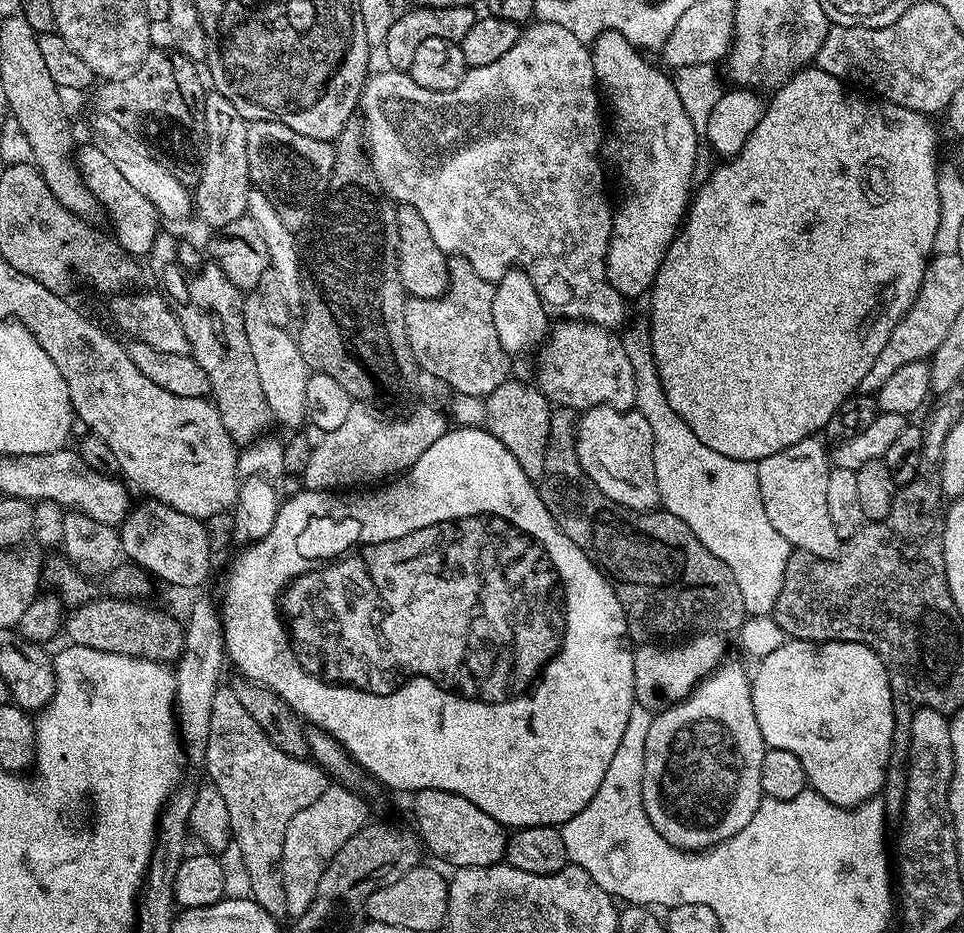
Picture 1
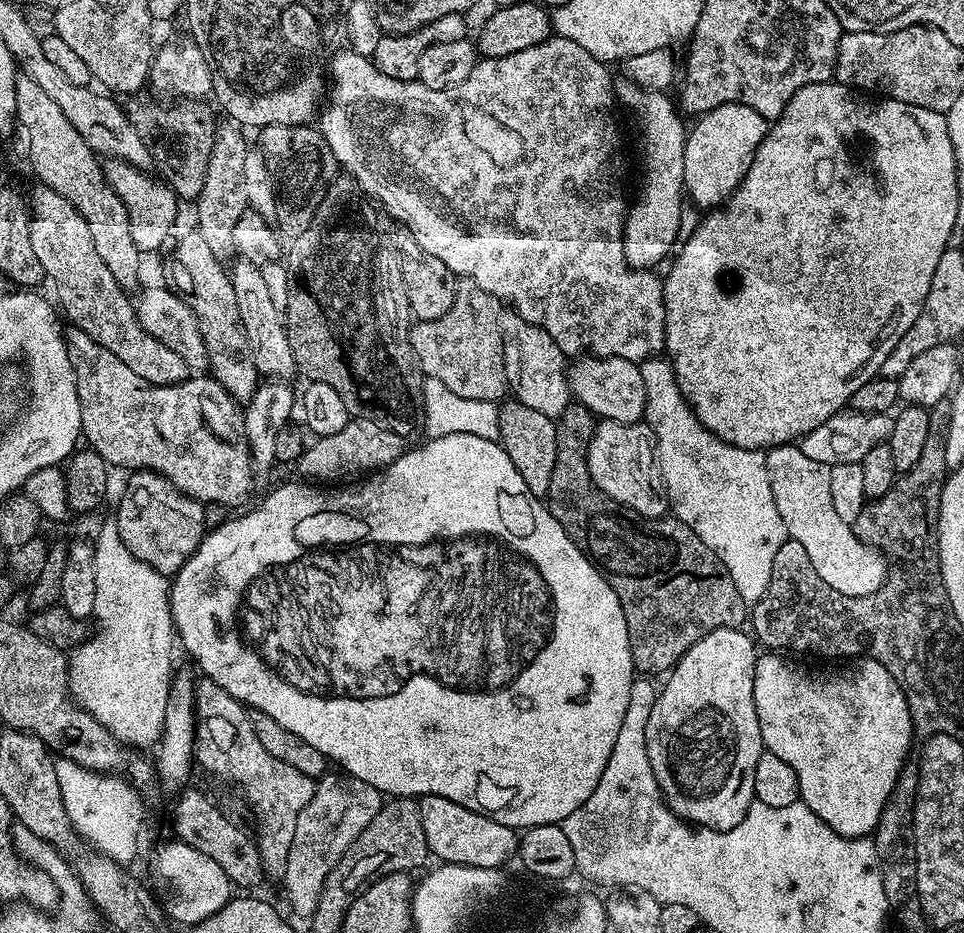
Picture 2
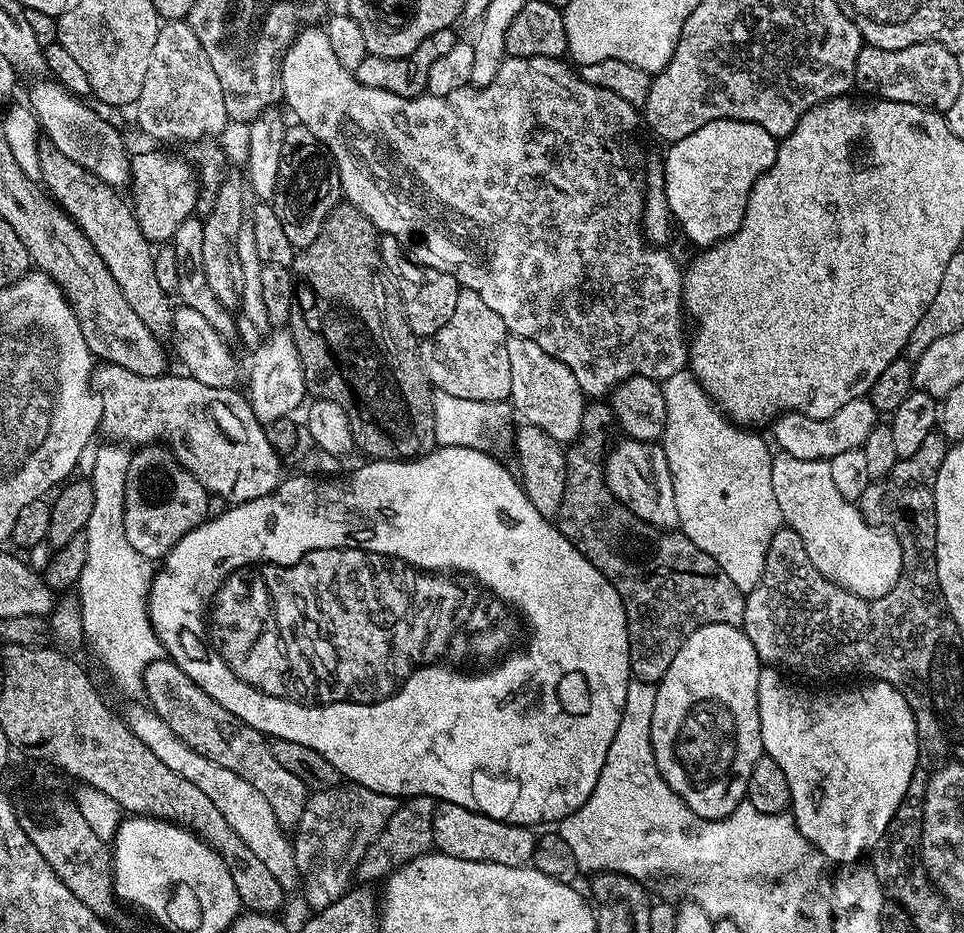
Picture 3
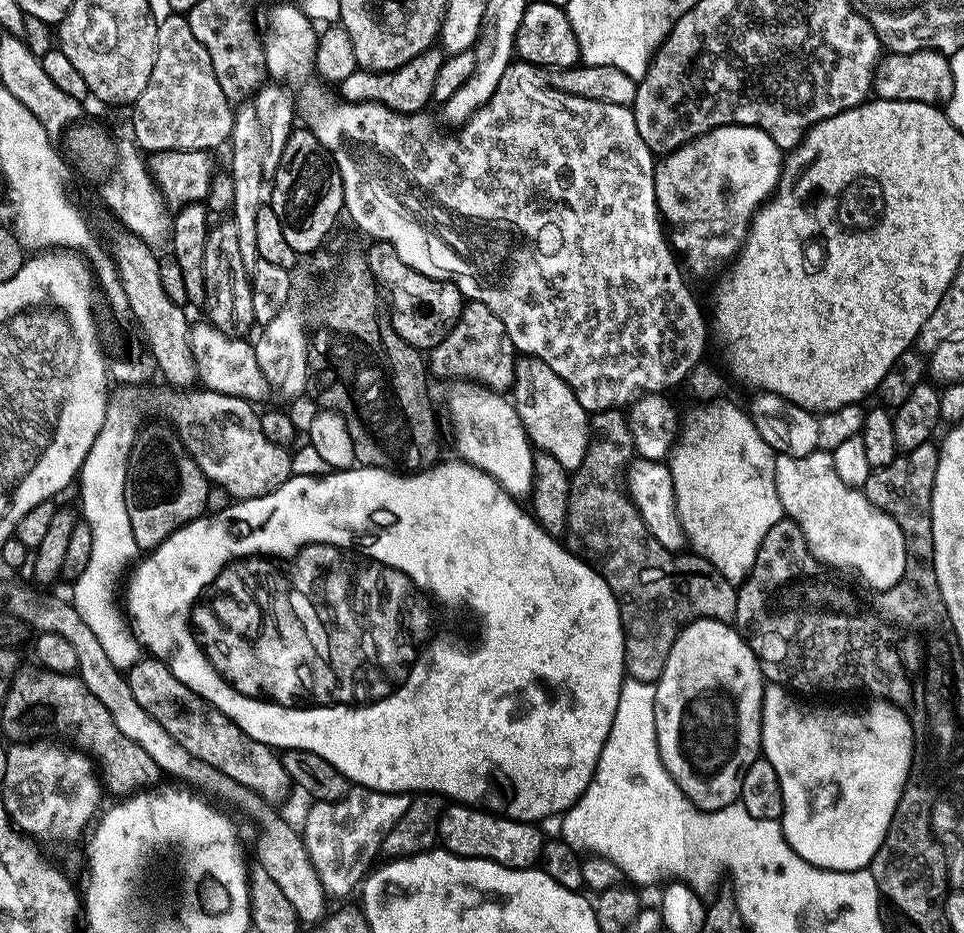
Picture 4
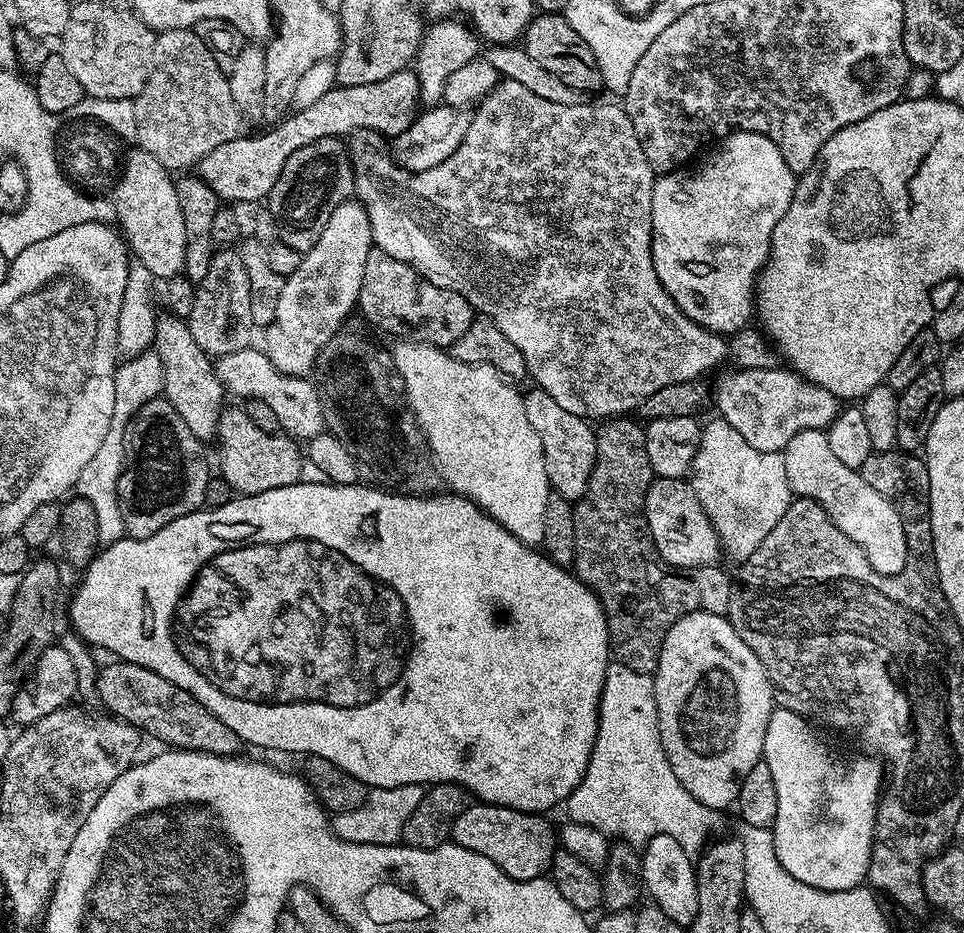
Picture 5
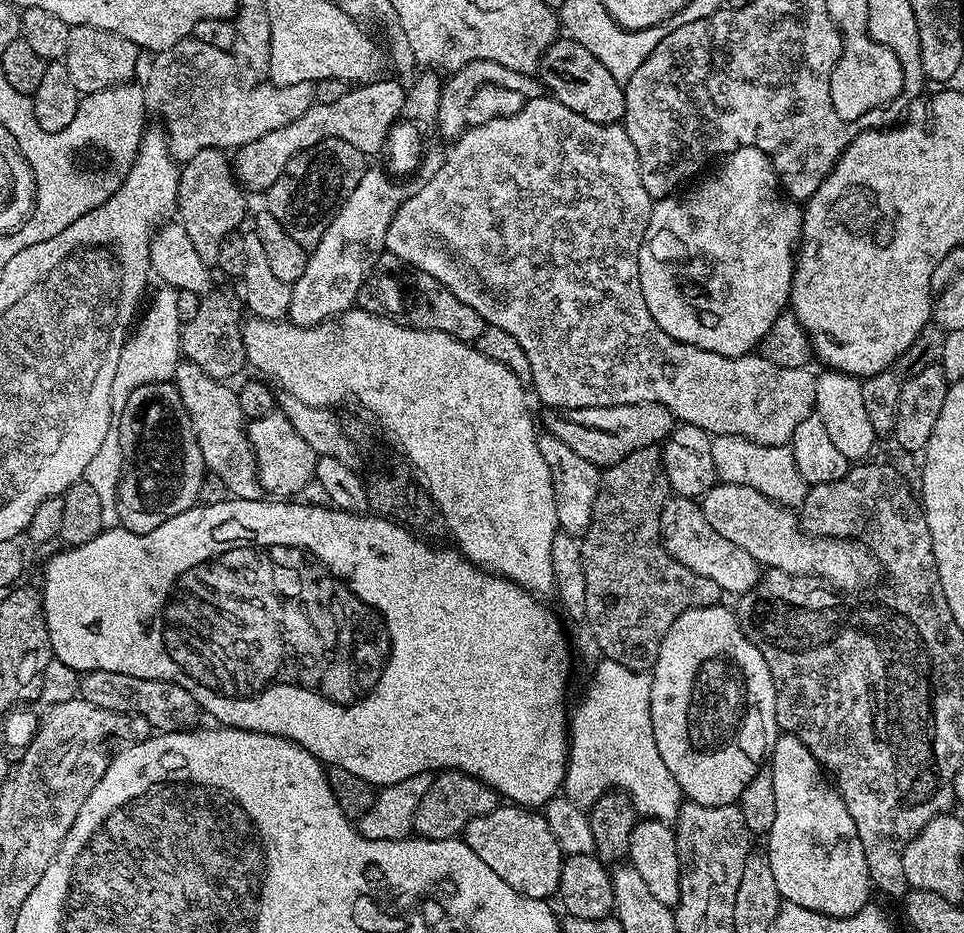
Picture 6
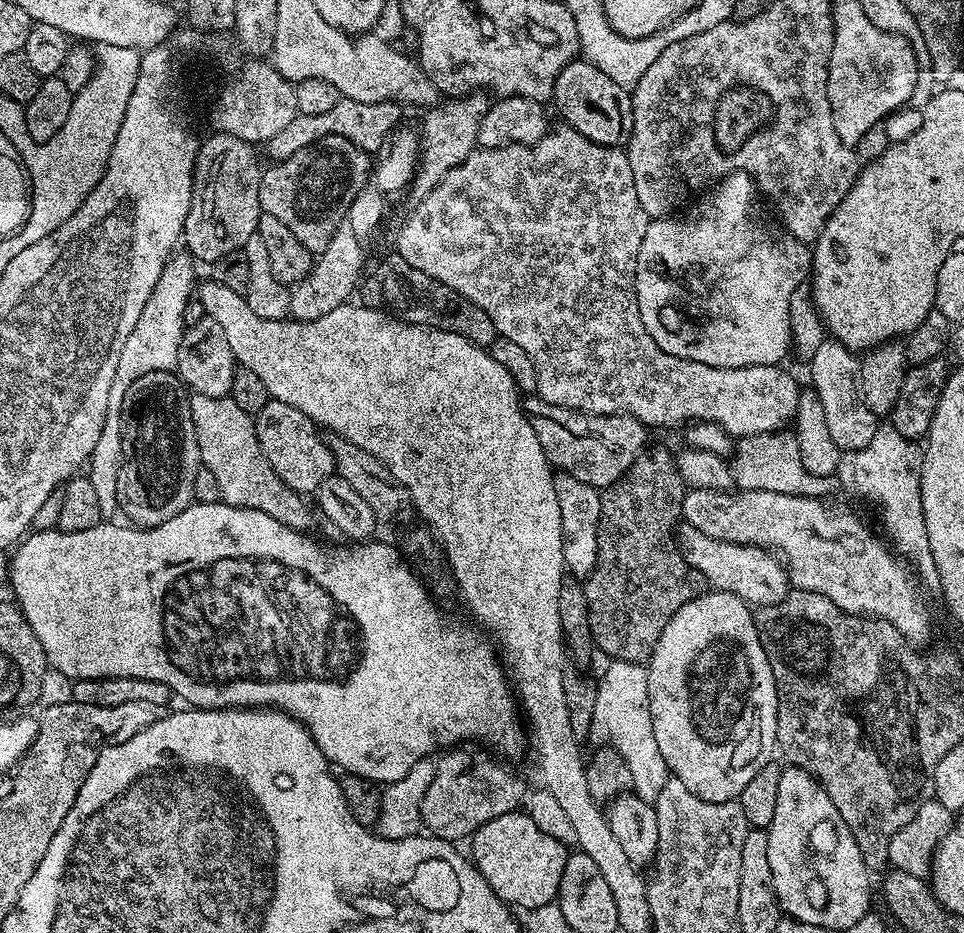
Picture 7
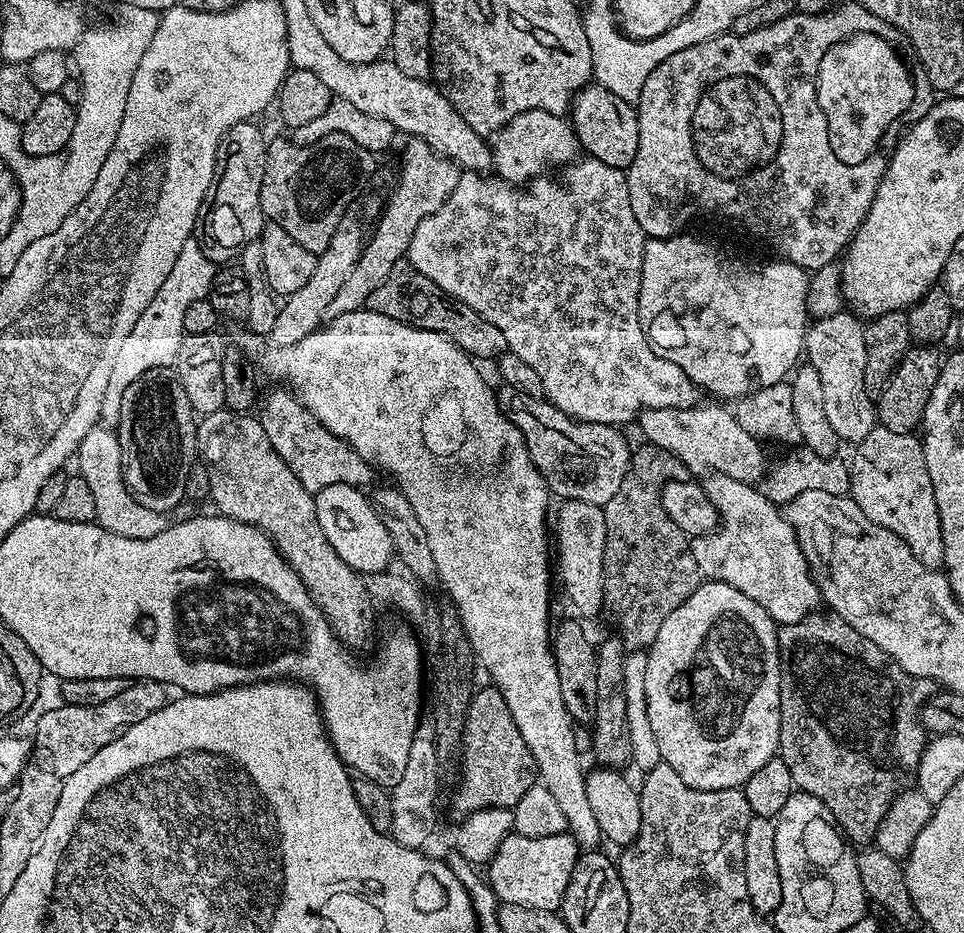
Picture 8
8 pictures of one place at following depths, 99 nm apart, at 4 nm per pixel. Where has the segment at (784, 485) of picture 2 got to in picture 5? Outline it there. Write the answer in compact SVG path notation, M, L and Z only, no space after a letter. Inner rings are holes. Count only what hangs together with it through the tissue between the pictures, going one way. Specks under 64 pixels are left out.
M825 429L802 430L798 434L794 434L794 438L788 440L783 454L786 462L786 478L790 482L793 493L797 497L812 500L818 506L822 506L822 510L826 510L826 514L832 519L834 526L850 542L854 542L867 554L870 558L870 566L874 571L886 577L898 574L904 569L906 566L906 534L904 533L903 516L898 514L898 510L891 502L882 498L882 494L878 494L878 490L874 490L874 486L870 486L870 482L866 482L866 478L860 476L857 469L846 466L836 457Z

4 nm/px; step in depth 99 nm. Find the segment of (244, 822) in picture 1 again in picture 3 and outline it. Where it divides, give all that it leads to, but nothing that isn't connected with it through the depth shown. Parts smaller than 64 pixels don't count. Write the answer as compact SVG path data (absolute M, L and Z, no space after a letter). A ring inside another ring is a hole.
M161 658L146 666L142 696L148 699L147 707L156 712L158 718L162 718L162 722L166 722L166 726L170 726L170 730L174 730L174 734L186 742L186 746L218 762L218 766L234 770L234 774L246 778L246 782L250 782L250 786L254 786L254 790L261 792L266 802L270 802L274 818L278 818L281 826L285 830L295 829L296 823L302 818L302 810L306 810L310 790L274 759L272 745L263 732L254 730L230 714L230 710L214 702L214 698L210 698L202 686L189 678L175 660Z

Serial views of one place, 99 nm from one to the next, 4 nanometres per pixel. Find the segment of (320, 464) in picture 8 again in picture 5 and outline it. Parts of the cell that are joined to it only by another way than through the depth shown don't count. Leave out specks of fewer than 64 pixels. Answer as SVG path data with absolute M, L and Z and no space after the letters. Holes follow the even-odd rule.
M225 407L216 427L215 443L220 443L219 475L230 482L233 493L253 496L266 490L278 490L278 486L301 483L300 476L306 469L306 460L297 441L287 434L267 433L254 426L245 409Z

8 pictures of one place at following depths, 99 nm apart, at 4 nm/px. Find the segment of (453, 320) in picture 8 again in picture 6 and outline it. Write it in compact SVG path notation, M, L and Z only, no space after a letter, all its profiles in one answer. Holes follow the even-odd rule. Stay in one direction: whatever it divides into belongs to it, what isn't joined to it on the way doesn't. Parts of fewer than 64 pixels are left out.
M387 250L376 257L372 272L361 287L358 304L365 312L384 316L395 324L450 334L465 342L475 342L486 327L482 314L478 314L474 306L466 306L466 302L462 302L449 288L442 286L442 282L402 262L402 258Z

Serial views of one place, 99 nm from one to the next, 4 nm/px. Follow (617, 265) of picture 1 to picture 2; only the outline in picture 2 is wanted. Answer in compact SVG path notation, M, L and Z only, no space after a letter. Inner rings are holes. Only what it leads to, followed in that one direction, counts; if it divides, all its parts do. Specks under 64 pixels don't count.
M631 82L623 83L617 83L614 91L619 103L623 107L625 104L640 123L641 176L640 193L633 204L631 201L624 217L624 260L632 268L652 270L657 267L655 264L663 265L677 247L675 234L678 233L678 222L686 201L684 163L688 134L685 117L678 111L671 95L648 92Z

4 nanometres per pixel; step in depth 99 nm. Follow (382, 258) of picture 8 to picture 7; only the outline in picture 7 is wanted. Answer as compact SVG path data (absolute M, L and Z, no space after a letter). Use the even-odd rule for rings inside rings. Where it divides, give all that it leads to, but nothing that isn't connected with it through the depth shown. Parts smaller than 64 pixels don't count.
M452 98L423 113L424 128L422 127L420 137L420 166L416 169L416 176L410 185L413 201L426 198L426 194L430 194L430 190L434 190L434 186L438 186L438 182L442 182L442 178L446 178L446 174L454 170L454 166L461 164L469 154L476 151L480 121L478 112L475 112L467 104L468 102L464 98Z

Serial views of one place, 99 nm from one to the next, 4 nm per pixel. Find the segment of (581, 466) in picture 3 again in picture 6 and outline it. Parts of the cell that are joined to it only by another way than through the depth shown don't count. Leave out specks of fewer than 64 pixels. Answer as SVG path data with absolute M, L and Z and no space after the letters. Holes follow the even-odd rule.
M653 446L651 448L643 448L642 450L634 450L634 454L626 454L626 458L622 458L622 462L607 465L603 469L598 498L594 502L594 510L592 511L592 521L582 537L584 569L586 570L586 614L584 615L584 620L586 621L586 625L588 624L589 630L592 631L592 636L596 639L597 646L600 647L601 653L599 655L605 660L613 660L635 672L651 673L658 658L658 650L662 646L662 638L666 638L666 630L670 630L670 626L674 626L674 622L683 612L691 608L714 606L715 604L721 603L722 600L720 587L718 586L718 582L714 582L714 578L706 578L702 574L694 574L694 570L682 566L682 562L675 560L664 549L664 542L660 538L660 515L664 509L665 502L669 498L670 489L668 479L664 473L664 461L662 459L661 449Z

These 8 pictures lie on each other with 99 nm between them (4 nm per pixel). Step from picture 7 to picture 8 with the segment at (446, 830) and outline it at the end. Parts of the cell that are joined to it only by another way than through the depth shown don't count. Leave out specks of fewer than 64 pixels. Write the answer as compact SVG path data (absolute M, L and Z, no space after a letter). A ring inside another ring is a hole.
M495 686L488 688L477 687L472 694L469 704L468 717L465 719L464 733L461 735L459 755L464 761L459 761L458 773L460 772L460 785L456 788L456 797L452 804L460 811L467 814L488 807L502 807L513 809L517 802L522 799L526 790L533 788L538 782L538 773L534 754L530 754L530 746L526 746L522 734L518 734L518 726L514 726L514 718L510 714L510 706L506 706L506 698Z

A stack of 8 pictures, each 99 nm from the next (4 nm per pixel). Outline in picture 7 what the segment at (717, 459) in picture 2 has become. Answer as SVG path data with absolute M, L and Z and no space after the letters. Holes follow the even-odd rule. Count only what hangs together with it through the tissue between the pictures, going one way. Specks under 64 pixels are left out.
M792 430L756 432L752 436L739 437L734 444L734 459L730 467L735 487L740 490L774 490L778 494L828 498L836 488L832 476L815 476L802 466L798 438Z

